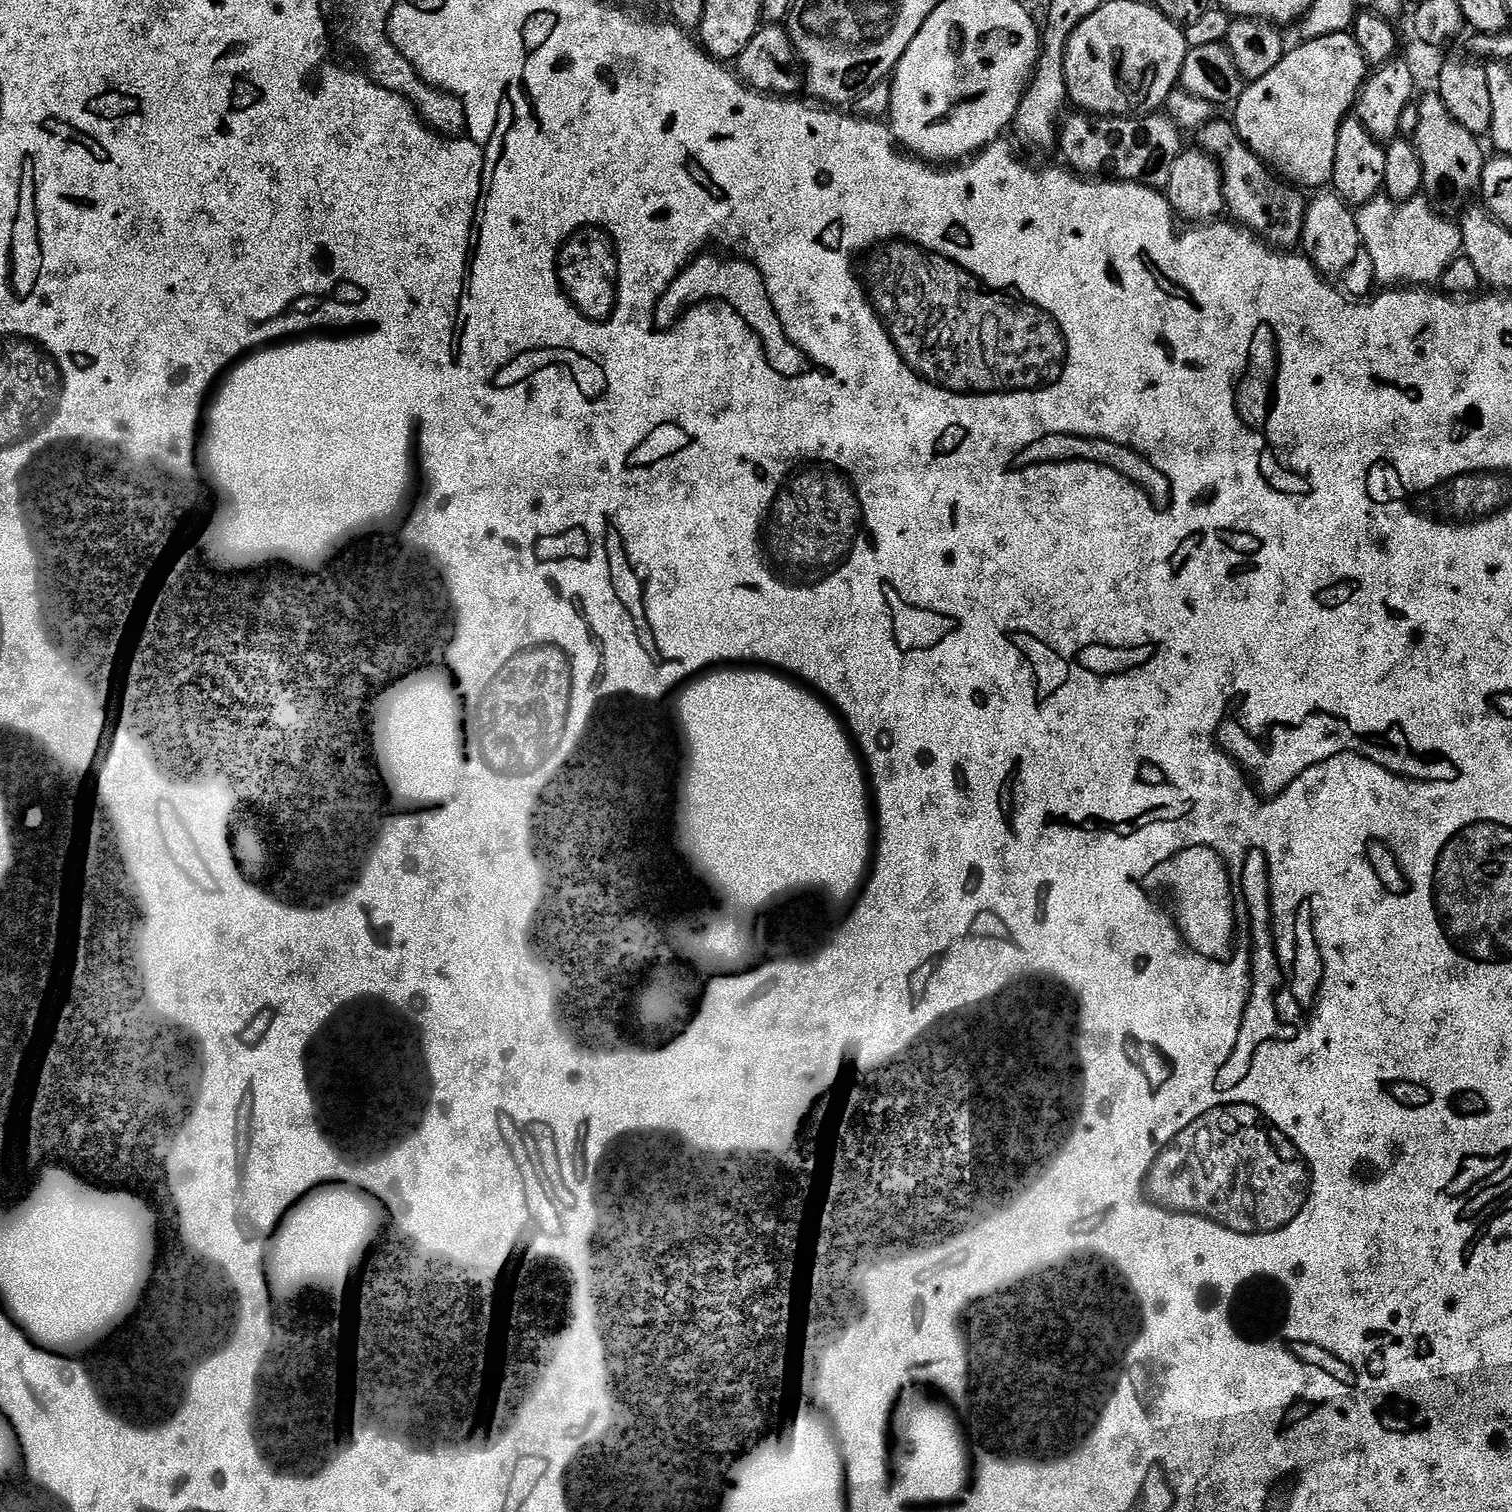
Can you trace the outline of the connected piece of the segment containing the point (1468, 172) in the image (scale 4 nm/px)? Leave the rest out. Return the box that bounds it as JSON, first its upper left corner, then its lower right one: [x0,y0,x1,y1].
[1414,94,1486,218]

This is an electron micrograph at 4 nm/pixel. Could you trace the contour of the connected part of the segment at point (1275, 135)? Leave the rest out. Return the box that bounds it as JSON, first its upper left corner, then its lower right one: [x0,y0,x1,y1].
[1234,31,1370,190]

